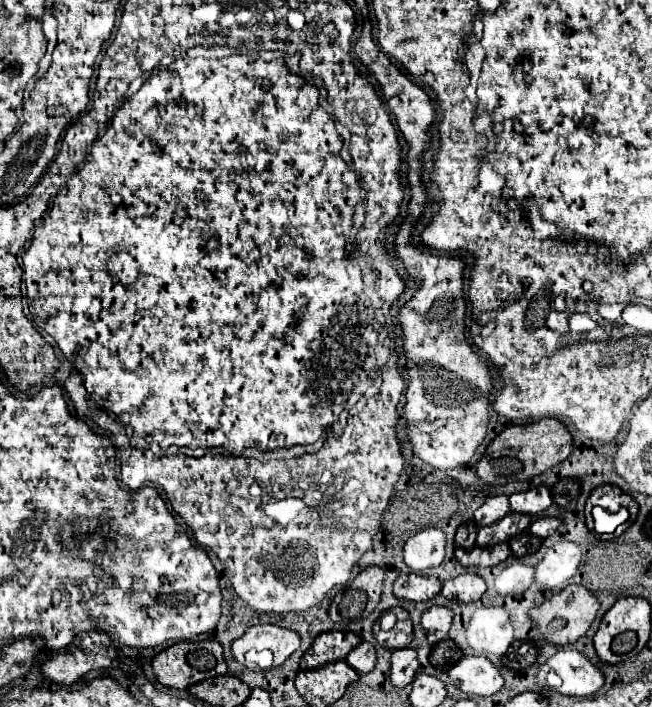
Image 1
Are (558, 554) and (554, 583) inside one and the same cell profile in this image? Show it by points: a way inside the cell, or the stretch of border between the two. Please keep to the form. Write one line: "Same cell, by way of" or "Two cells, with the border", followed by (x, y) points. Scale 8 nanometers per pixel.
Same cell, by way of (559, 569)

